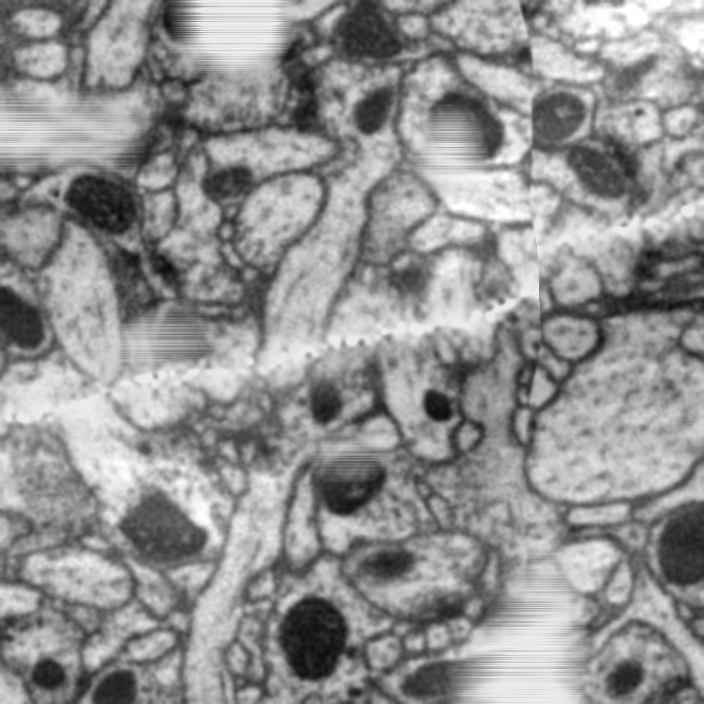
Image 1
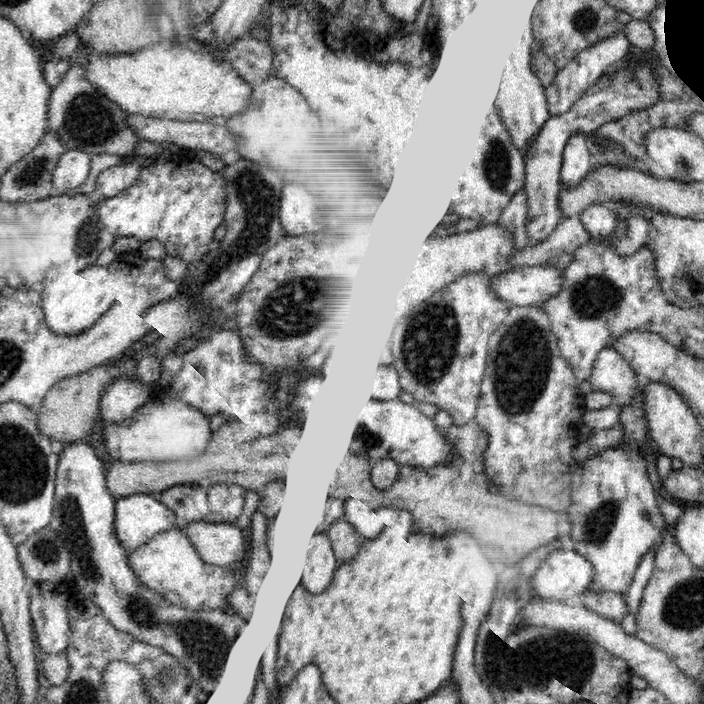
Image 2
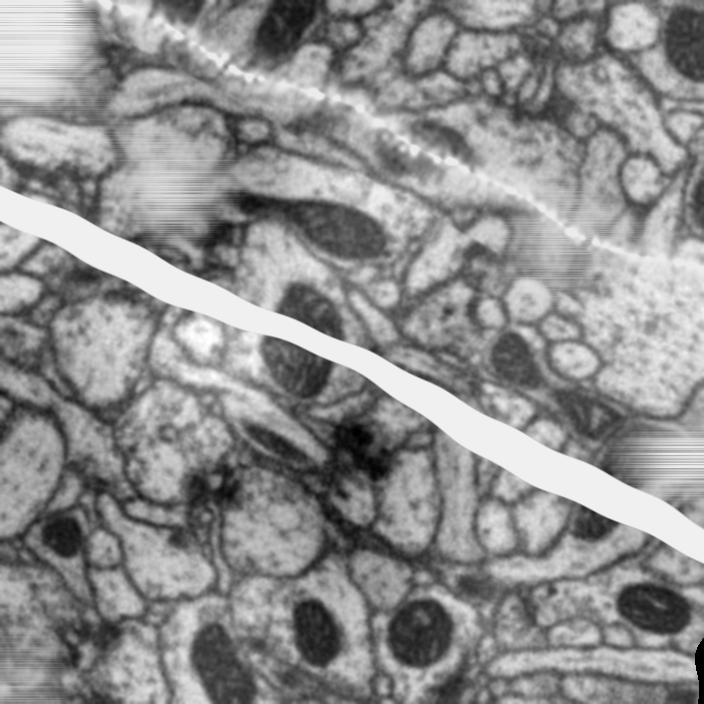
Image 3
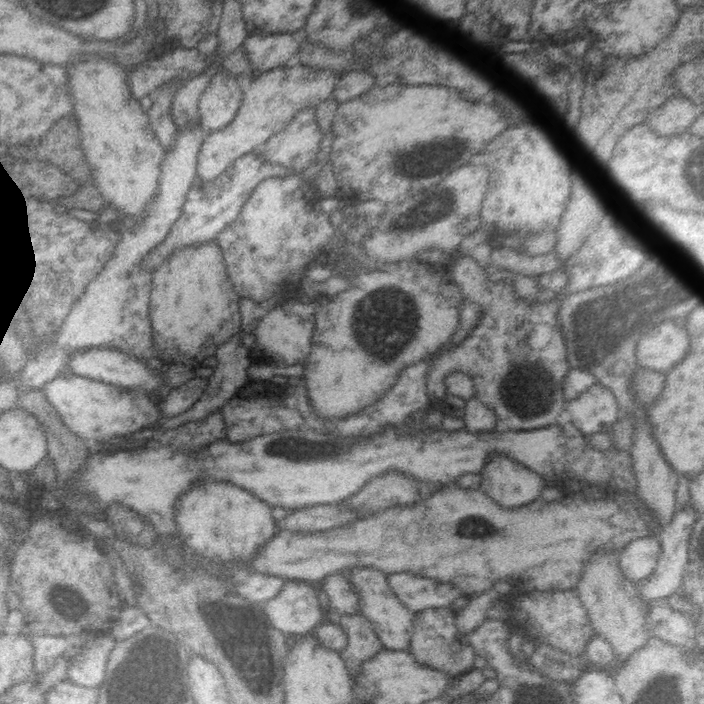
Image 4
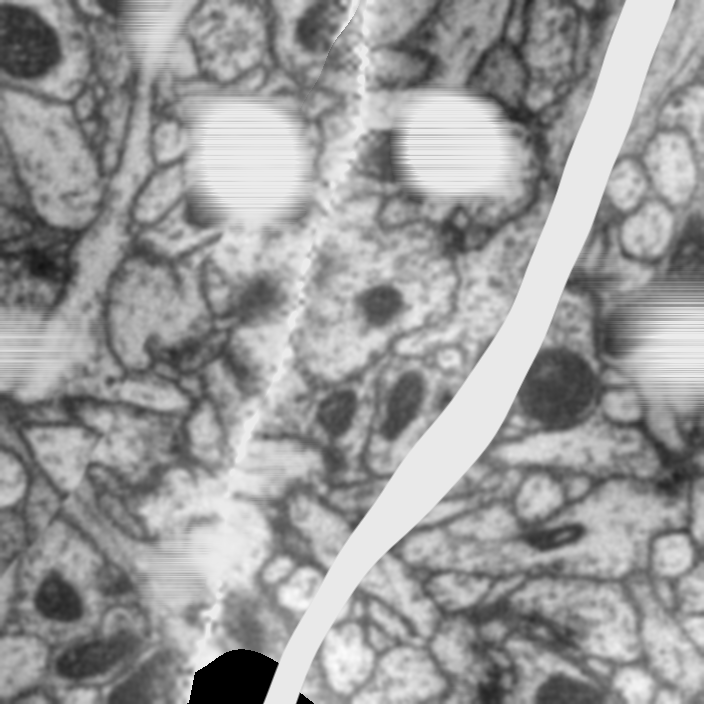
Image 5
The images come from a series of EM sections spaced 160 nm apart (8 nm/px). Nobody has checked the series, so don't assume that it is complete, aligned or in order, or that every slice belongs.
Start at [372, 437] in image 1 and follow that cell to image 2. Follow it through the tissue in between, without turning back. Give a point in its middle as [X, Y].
[383, 384]

